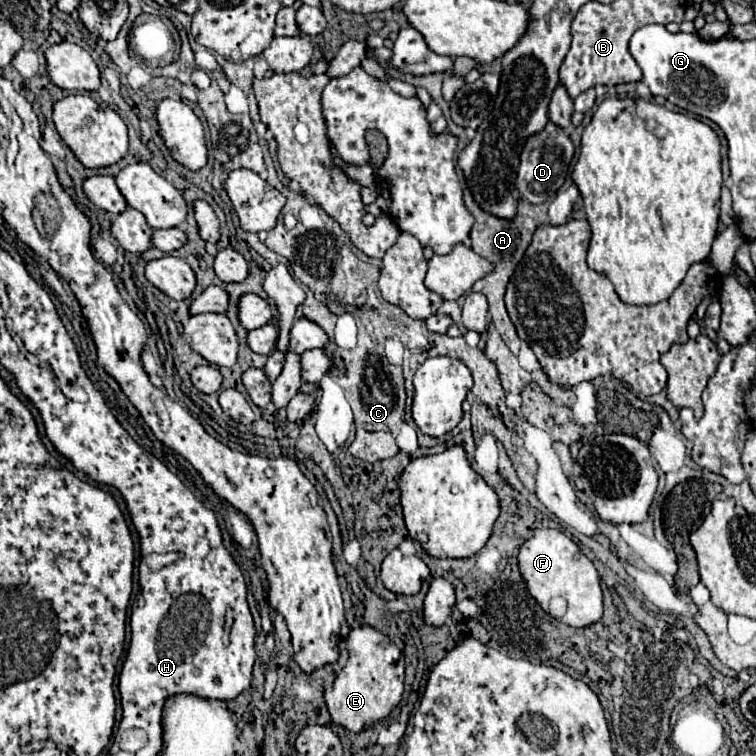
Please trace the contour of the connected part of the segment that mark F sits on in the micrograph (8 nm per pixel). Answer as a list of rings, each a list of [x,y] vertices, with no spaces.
[[[538,528],[534,536],[520,546],[518,568],[528,586],[528,592],[536,598],[544,612],[554,596],[568,600],[568,610],[564,614],[564,624],[568,626],[590,626],[602,618],[602,590],[600,576],[594,564],[580,552],[580,548],[560,530]]]

